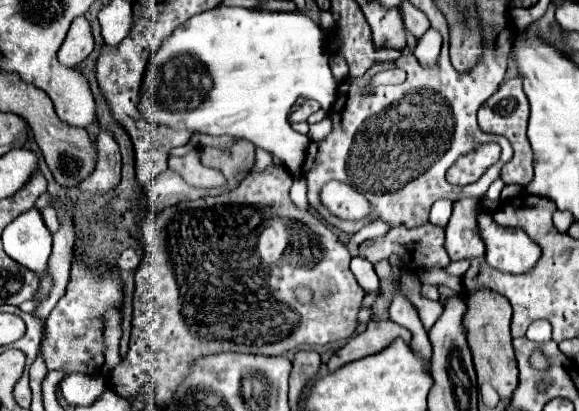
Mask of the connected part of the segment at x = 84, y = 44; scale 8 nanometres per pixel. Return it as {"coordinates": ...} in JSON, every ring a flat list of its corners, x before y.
{"coordinates":[[80,16,72,22,72,26,68,30,68,36,58,50,58,62,74,68,80,62,84,62,90,56,92,50,94,50,94,40,92,40,90,24,84,16]]}

